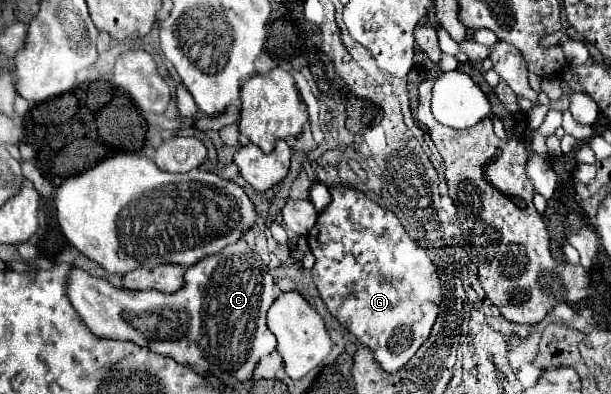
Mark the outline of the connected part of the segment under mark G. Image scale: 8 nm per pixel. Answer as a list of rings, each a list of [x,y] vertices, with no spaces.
[[[333,187],[329,191],[333,201],[329,207],[325,207],[323,213],[319,213],[315,227],[307,235],[311,253],[315,255],[315,265],[311,269],[313,281],[331,315],[373,351],[375,361],[383,371],[395,373],[427,341],[431,327],[439,315],[443,291],[437,267],[427,257],[423,247],[419,247],[407,235],[401,221],[389,209],[379,207],[365,193],[351,187]]]

